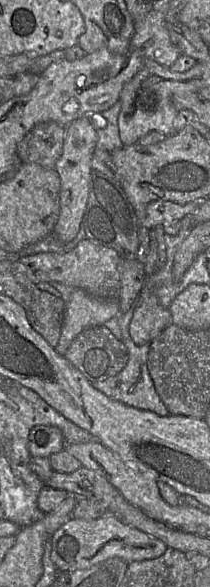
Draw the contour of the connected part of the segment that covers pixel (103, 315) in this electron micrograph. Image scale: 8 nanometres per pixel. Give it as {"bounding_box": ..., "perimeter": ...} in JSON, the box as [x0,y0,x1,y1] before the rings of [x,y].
{"bounding_box":[55,289,120,356],"perimeter":[[[74,289],[70,300],[65,303],[63,324],[55,351],[64,356],[72,341],[84,329],[104,325],[120,314],[116,299],[101,300],[82,289]]]}

